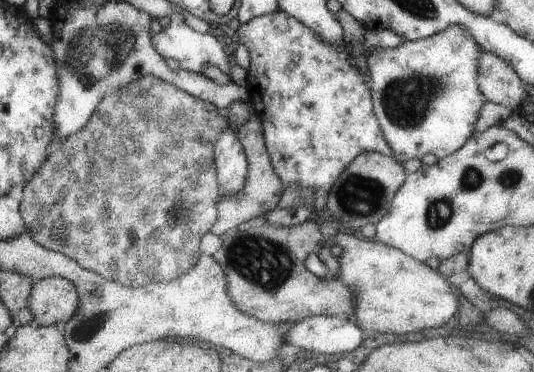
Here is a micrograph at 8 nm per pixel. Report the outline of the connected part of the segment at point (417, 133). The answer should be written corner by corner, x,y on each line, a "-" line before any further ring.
447,26
430,38
405,41
391,48
365,48
365,82
370,89
373,115
383,139
399,163
433,154
437,159
456,152
473,134
481,106
486,99
479,93
476,77
479,52
482,50
461,26

